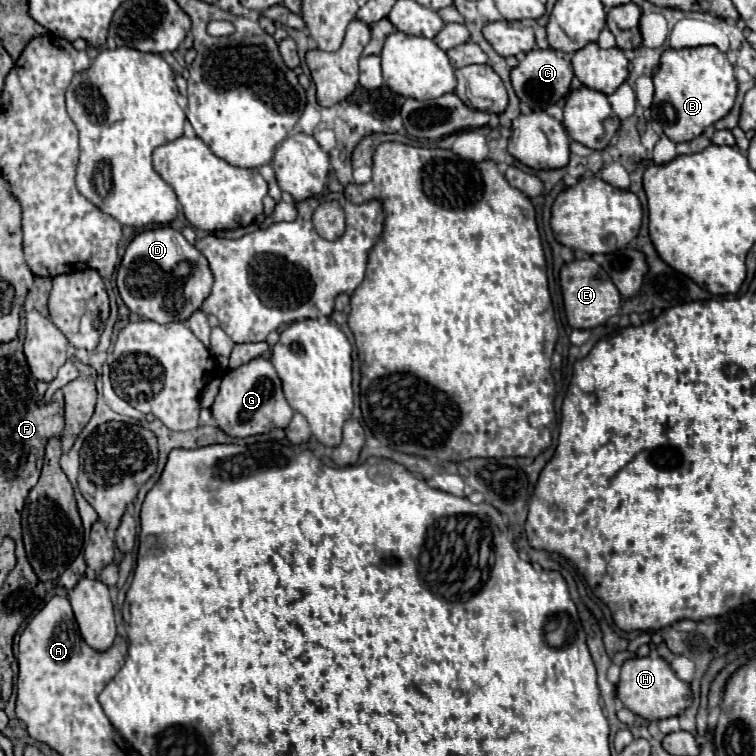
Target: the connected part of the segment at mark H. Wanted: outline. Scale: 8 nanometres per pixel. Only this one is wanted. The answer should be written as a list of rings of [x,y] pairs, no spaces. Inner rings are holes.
[[[656,656],[648,658],[632,658],[622,664],[620,680],[616,684],[616,696],[624,708],[634,712],[644,720],[662,720],[670,716],[682,714],[692,704],[692,692],[686,682],[682,682],[670,668],[670,664]]]

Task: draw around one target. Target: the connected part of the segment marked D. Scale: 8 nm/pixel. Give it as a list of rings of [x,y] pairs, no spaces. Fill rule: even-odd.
[[[160,226],[136,234],[128,244],[116,272],[116,286],[132,314],[158,324],[184,322],[192,312],[200,310],[200,304],[208,296],[212,272],[204,256],[178,230]]]

